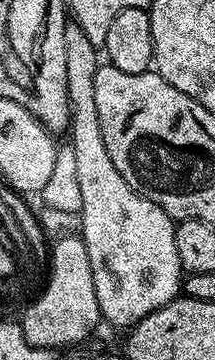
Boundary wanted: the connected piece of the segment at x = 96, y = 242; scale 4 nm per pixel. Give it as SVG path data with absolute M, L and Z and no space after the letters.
M75 21L67 22L64 41L70 109L68 133L72 135L70 155L75 160L82 203L80 236L92 266L101 318L116 327L130 329L152 311L175 300L181 292L184 270L177 254L176 223L158 204L136 192L120 175L108 155L96 108L95 73L100 64L98 49Z

